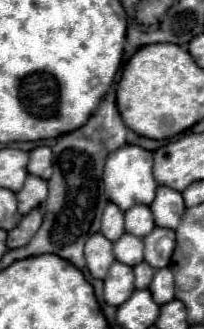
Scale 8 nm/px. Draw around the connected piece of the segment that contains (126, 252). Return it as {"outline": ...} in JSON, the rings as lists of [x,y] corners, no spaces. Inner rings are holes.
{"outline":[[[124,234],[120,240],[114,242],[114,256],[118,262],[128,264],[128,266],[136,266],[138,262],[142,262],[142,238],[132,236],[132,234]]]}

